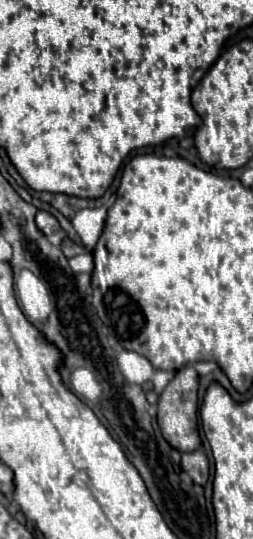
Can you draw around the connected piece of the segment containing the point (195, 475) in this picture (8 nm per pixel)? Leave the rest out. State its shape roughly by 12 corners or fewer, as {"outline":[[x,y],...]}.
{"outline":[[202,450],[184,452],[182,468],[204,486],[208,458]]}

